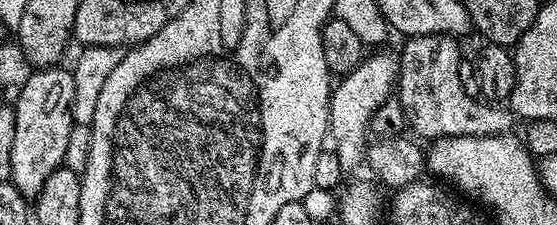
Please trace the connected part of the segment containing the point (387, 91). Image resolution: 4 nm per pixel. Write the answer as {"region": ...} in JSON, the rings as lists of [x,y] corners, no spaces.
{"region":[[[369,53],[364,61],[358,64],[358,68],[347,71],[341,77],[344,79],[337,85],[335,83],[332,100],[328,103],[328,120],[331,137],[340,138],[340,143],[335,143],[334,149],[345,172],[352,172],[359,162],[361,165],[365,161],[366,151],[370,145],[369,122],[375,110],[393,97],[399,73],[400,63],[395,53]]]}

